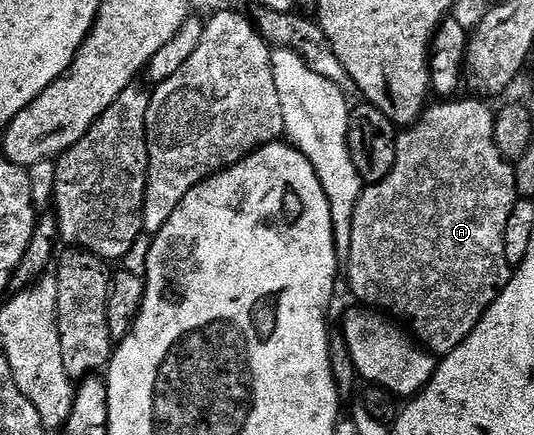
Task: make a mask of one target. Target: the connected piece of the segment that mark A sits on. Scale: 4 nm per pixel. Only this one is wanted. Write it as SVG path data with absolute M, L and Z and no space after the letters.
M478 97L470 99L455 98L453 101L438 101L438 104L427 106L422 116L411 123L397 136L395 145L395 164L386 179L371 183L358 198L358 204L352 217L352 233L350 247L344 253L344 279L350 282L350 291L359 299L359 304L370 309L377 309L387 316L393 317L426 351L435 356L444 357L452 353L476 329L476 325L484 317L484 313L492 305L512 274L512 265L504 257L504 229L508 229L508 217L512 217L514 204L518 202L516 177L513 162L507 161L496 149L494 140L493 110L485 107Z

